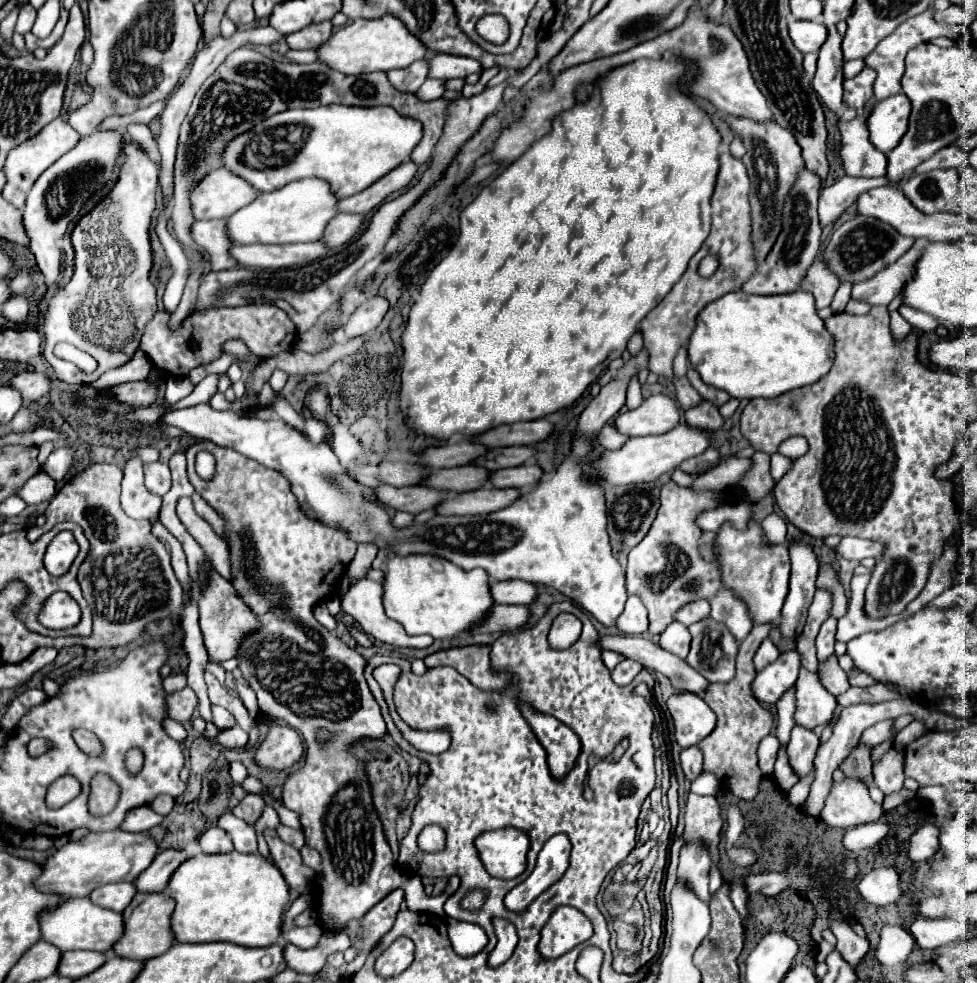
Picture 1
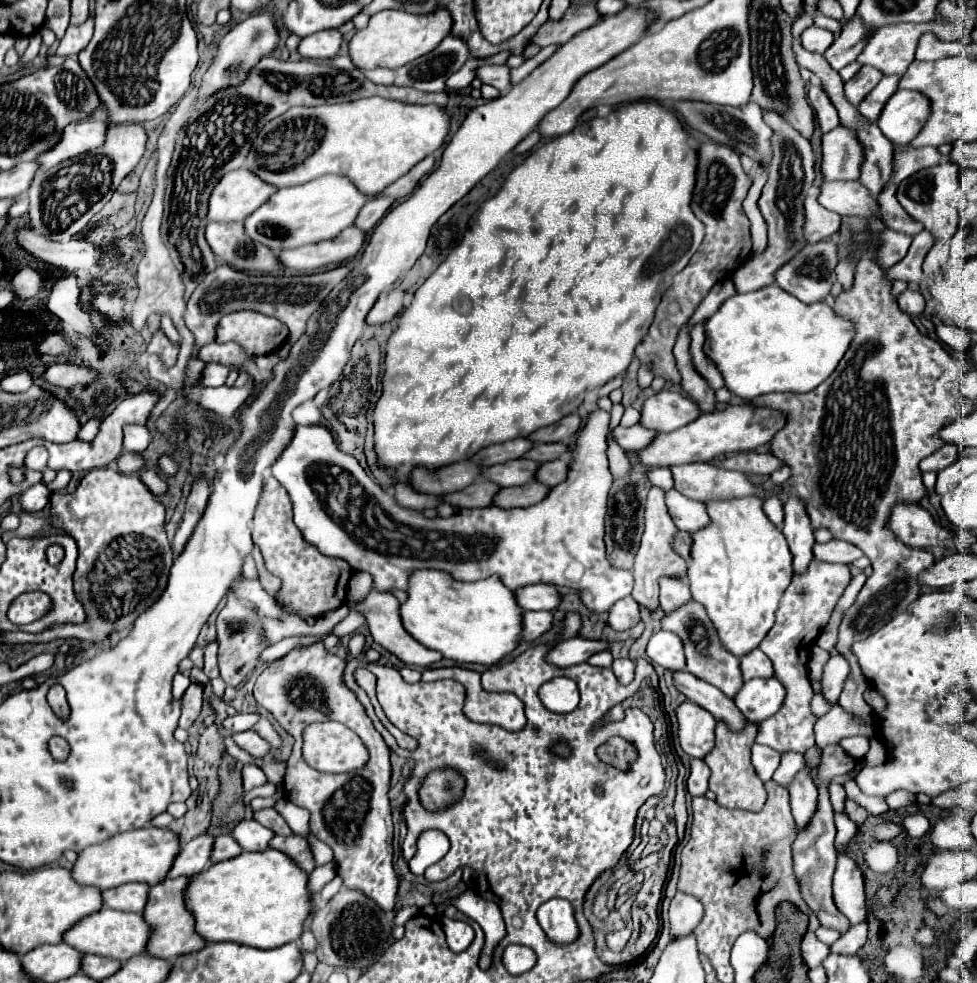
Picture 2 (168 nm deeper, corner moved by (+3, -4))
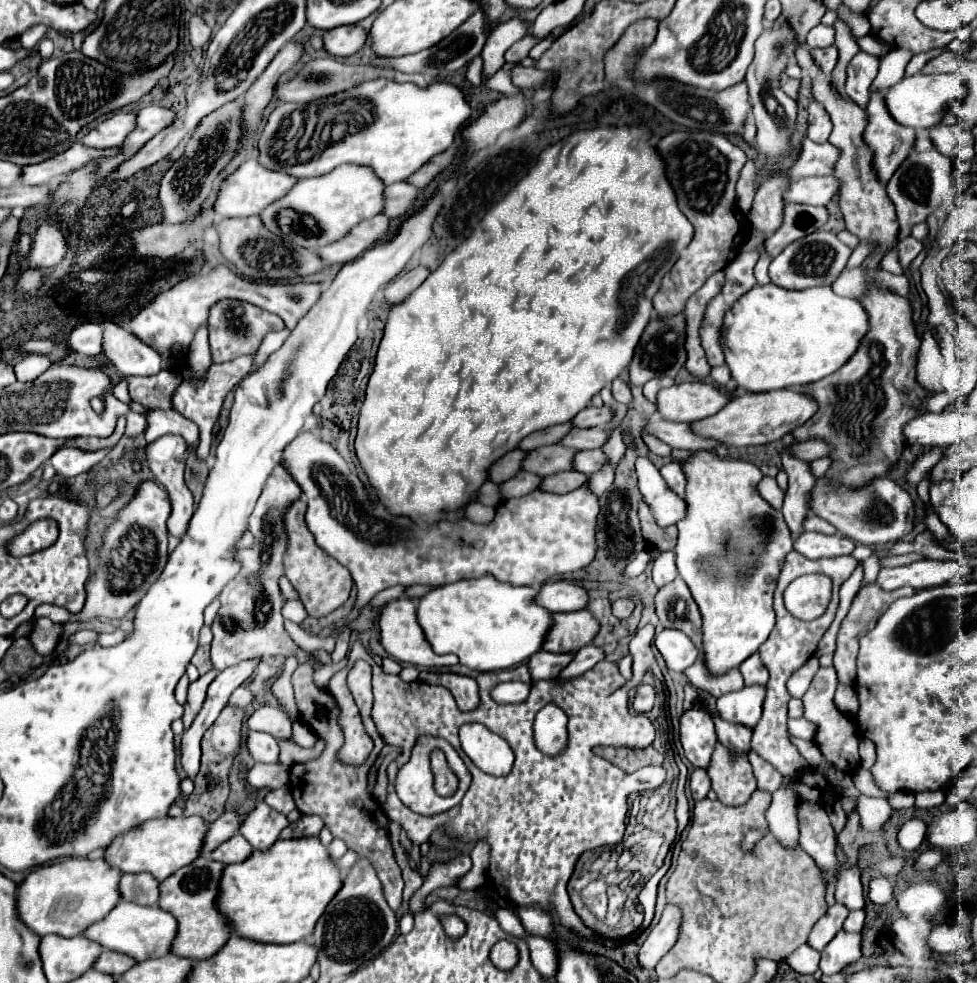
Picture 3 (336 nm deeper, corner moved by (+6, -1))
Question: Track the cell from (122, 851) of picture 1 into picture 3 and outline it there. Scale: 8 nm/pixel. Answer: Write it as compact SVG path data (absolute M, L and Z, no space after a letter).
M164 817L146 821L130 833L122 833L122 837L116 837L106 849L104 849L104 861L110 867L116 867L122 875L124 873L150 873L158 881L164 881L168 875L178 871L180 867L192 863L198 857L198 849L202 845L202 839L206 835L204 819L194 817Z

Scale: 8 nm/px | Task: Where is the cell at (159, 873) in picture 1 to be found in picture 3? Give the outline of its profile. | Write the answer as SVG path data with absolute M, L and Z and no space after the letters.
M224 813L222 817L218 817L218 821L214 821L208 831L206 831L206 837L204 837L204 843L202 843L202 849L200 849L200 855L204 853L210 853L214 851L220 843L224 843L226 839L230 839L240 827L240 817L238 813Z

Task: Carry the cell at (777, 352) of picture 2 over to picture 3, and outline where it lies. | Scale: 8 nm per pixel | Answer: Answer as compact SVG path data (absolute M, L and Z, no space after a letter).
M756 285L742 295L724 315L724 355L726 365L738 389L750 393L774 391L784 387L798 387L814 383L836 369L856 351L860 339L868 331L868 315L856 299L838 297L830 287L810 287L804 291L786 291L778 285Z

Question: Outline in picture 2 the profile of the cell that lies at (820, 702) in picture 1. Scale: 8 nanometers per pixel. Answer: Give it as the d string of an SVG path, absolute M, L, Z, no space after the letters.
M811 560L807 570L803 574L795 574L791 584L787 586L779 608L777 608L777 622L769 630L769 636L759 644L759 648L769 656L775 668L775 678L785 686L785 702L781 704L779 712L773 714L769 720L763 720L757 730L757 744L769 746L777 750L779 754L783 752L797 752L803 754L815 744L813 736L813 726L817 718L809 710L811 702L811 688L809 688L809 672L807 672L807 662L811 656L811 646L815 644L817 636L829 622L829 616L841 598L843 590L847 588L851 580L849 566L845 564L829 564L829 562L819 562Z

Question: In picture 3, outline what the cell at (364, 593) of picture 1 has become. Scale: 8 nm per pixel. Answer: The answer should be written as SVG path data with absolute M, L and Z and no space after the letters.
M400 597L400 599L394 599L388 605L384 605L382 611L380 611L378 627L380 627L380 643L382 643L382 647L396 661L418 665L418 667L442 667L442 665L458 663L456 655L436 655L432 651L432 647L426 643L426 637L424 637L418 621L416 621L416 605L408 597Z

